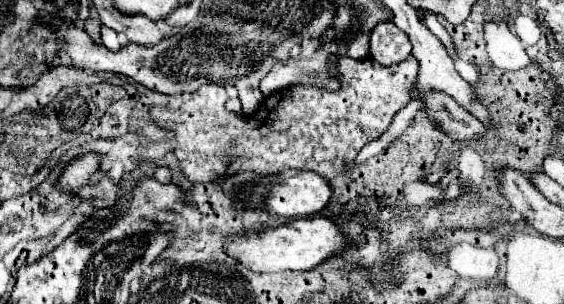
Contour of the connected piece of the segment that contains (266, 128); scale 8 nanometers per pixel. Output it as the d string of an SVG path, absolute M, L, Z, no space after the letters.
M338 57L336 63L336 79L340 81L338 91L324 91L316 87L306 87L302 83L290 85L288 89L274 91L266 97L260 107L250 113L228 113L224 109L226 91L222 85L202 85L198 91L190 93L180 109L168 107L150 107L148 119L156 123L160 129L168 129L174 133L174 155L178 159L178 167L190 183L210 183L218 179L234 177L236 173L252 171L258 175L282 175L286 171L314 171L326 179L338 177L360 153L360 149L378 139L392 123L396 111L406 107L410 101L410 87L414 87L418 77L418 61L408 57L398 65L384 67L374 59L354 61L350 57Z

